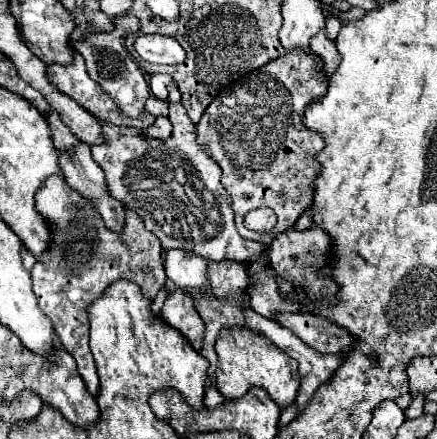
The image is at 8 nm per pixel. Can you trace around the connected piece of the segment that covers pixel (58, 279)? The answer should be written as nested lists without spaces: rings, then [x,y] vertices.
[[[60,176],[44,182],[42,190],[38,190],[36,206],[38,206],[38,212],[42,212],[42,216],[54,220],[54,226],[62,228],[62,234],[58,234],[58,238],[62,238],[62,246],[58,246],[58,250],[54,250],[54,254],[50,254],[50,258],[44,258],[42,262],[34,264],[34,268],[32,268],[34,294],[38,298],[40,310],[52,320],[54,330],[60,338],[60,344],[76,360],[78,372],[80,372],[88,392],[92,396],[98,396],[98,376],[96,376],[92,352],[88,348],[88,310],[86,310],[86,306],[90,306],[94,300],[98,300],[104,294],[104,290],[116,280],[130,280],[130,282],[138,284],[140,292],[148,300],[154,300],[158,290],[166,284],[162,248],[158,246],[158,238],[154,238],[154,234],[150,234],[148,230],[144,230],[138,214],[134,214],[130,210],[126,210],[126,230],[122,236],[114,234],[112,230],[106,230],[101,216],[94,214],[94,210],[90,210],[90,202],[86,202],[76,190],[70,190],[70,186],[64,184],[64,180]]]

